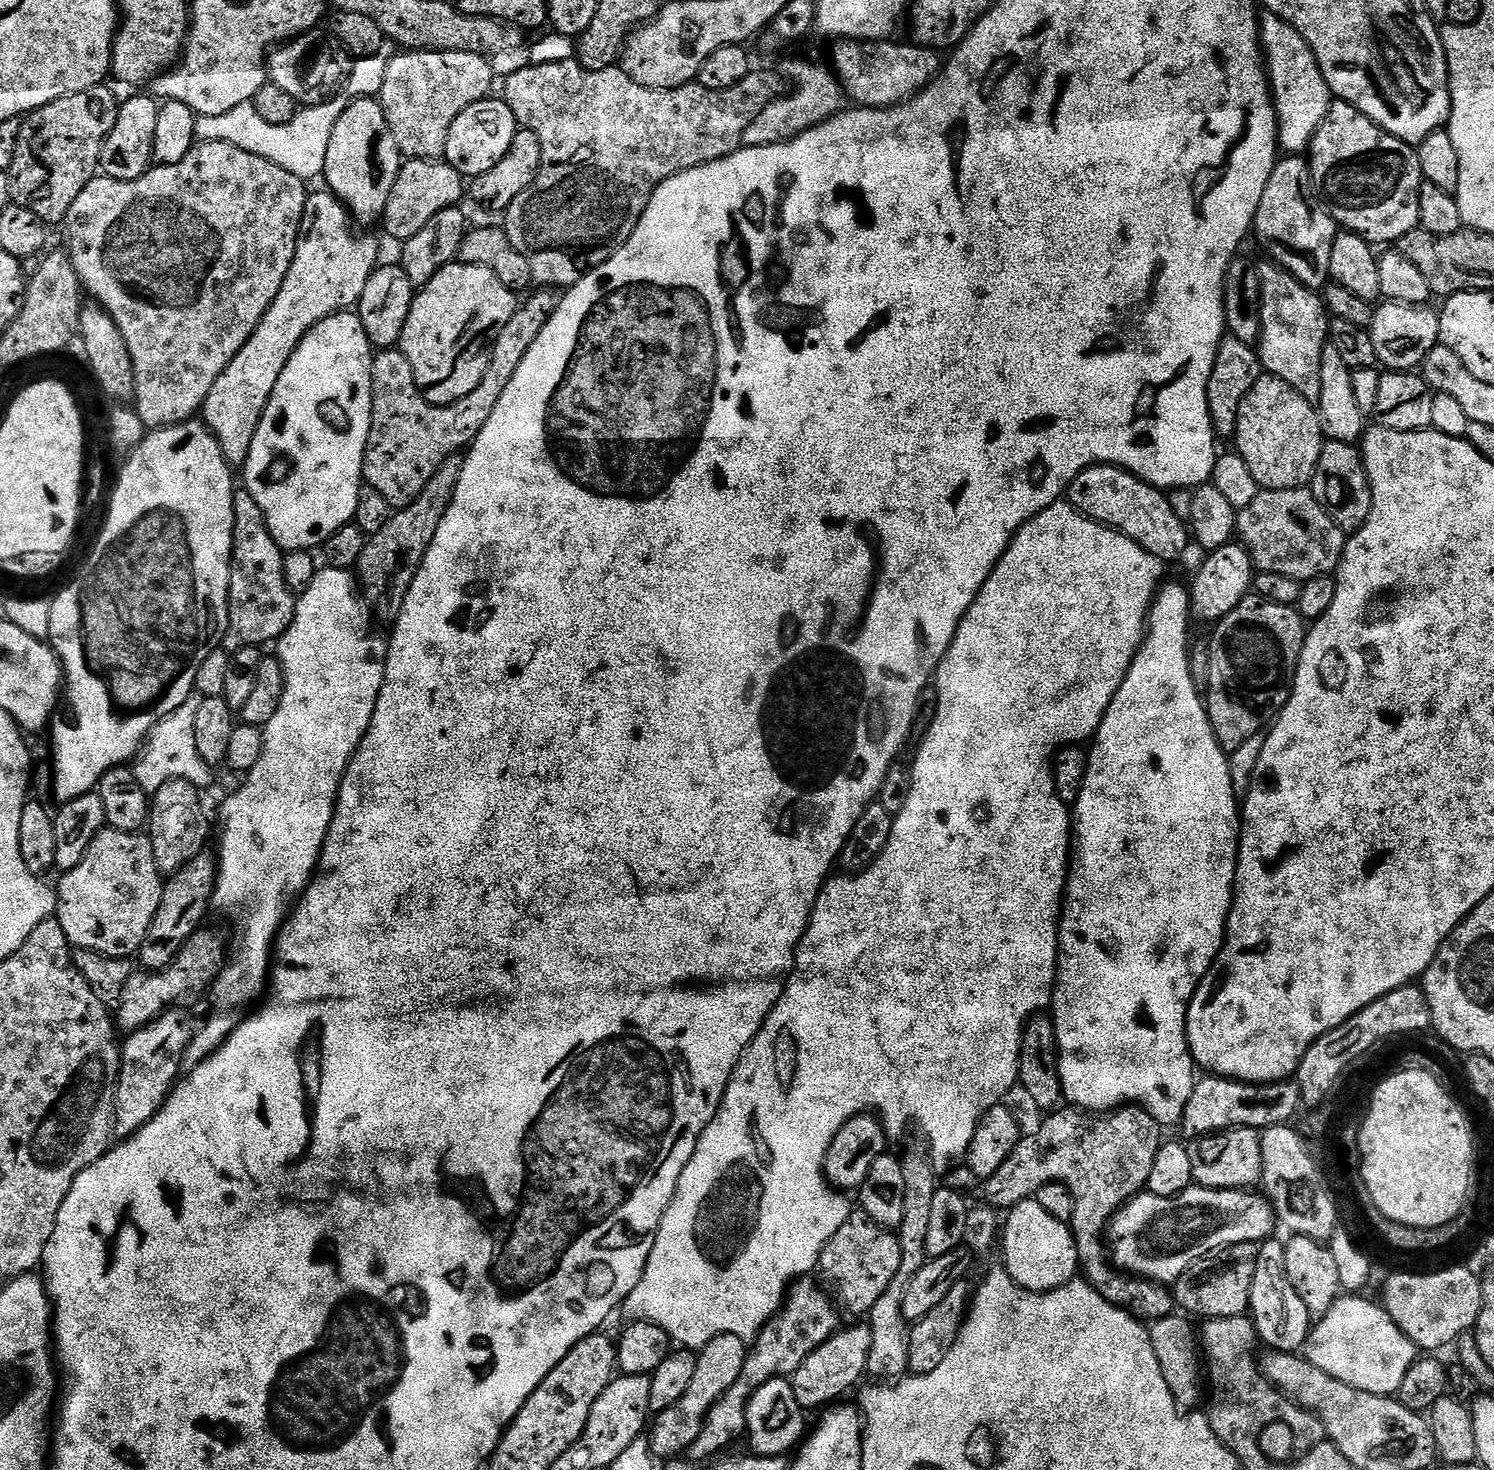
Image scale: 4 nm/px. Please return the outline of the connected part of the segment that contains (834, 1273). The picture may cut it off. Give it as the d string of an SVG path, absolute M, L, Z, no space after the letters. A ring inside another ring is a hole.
M856 1210L846 1222L842 1222L838 1234L834 1234L834 1238L830 1238L830 1242L826 1242L820 1251L818 1272L824 1275L823 1283L835 1293L838 1300L840 1295L839 1303L843 1311L853 1312L856 1318L860 1318L872 1309L882 1294L886 1294L886 1286L894 1282L894 1274L898 1274L900 1263L902 1246L899 1235L891 1228L878 1226L878 1222Z

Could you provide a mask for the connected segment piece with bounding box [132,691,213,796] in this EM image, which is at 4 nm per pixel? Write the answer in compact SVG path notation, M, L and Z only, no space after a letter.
M192 692L190 698L174 714L168 715L166 719L160 722L148 737L132 769L138 782L150 796L160 790L166 782L174 779L188 781L199 790L206 790L206 787L211 784L213 769L198 754L194 735L195 715L198 714L203 701L204 696L200 692Z

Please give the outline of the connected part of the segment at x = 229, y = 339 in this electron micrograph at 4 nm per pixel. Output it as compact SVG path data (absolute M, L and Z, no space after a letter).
M200 142L182 158L182 162L174 162L174 166L165 164L153 166L142 178L134 178L130 182L115 180L103 174L97 174L74 198L74 206L70 206L66 217L68 224L68 245L66 251L72 257L72 265L80 279L81 289L88 292L93 301L105 308L118 322L118 330L122 330L122 338L126 338L126 350L130 350L130 358L134 362L134 409L141 416L148 430L169 428L175 424L184 424L193 419L203 409L210 390L214 390L214 382L234 362L234 354L246 346L250 334L258 330L266 310L278 298L278 290L282 290L282 282L286 282L286 274L290 274L290 266L296 257L296 247L300 237L300 227L304 221L304 207L310 195L310 188L290 170L282 170L282 166L274 166L266 158L258 158L258 154L246 154L246 150L238 150L238 146L230 146L230 142Z

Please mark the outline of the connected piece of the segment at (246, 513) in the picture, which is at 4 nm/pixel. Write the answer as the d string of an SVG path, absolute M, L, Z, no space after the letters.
M246 490L232 493L234 502L234 538L232 573L228 591L228 628L222 641L223 651L231 654L243 648L275 645L294 622L297 593L286 586L284 551L274 542L258 502Z

